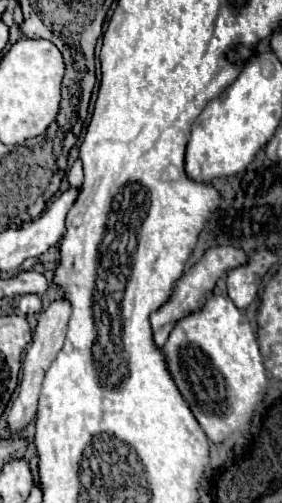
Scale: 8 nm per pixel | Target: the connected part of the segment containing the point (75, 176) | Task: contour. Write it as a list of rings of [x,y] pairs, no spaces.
[[[76,159],[70,173],[68,173],[68,181],[70,181],[70,187],[80,187],[82,181],[84,181],[84,173],[82,173],[82,161]]]

